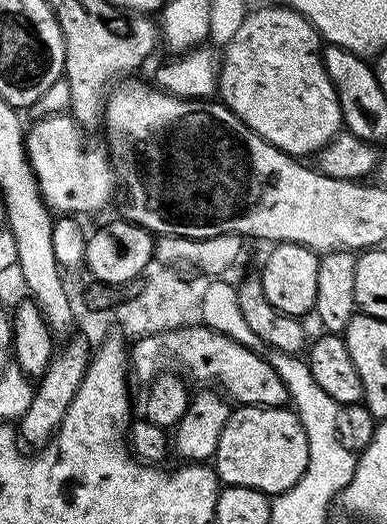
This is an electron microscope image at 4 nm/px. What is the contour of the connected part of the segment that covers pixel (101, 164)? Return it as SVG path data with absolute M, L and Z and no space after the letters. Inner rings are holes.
M43 115L38 118L39 122L35 126L26 130L27 134L27 158L31 164L31 169L35 172L35 178L39 184L39 190L43 196L43 201L47 205L47 208L54 211L59 215L79 215L75 213L95 213L98 209L103 209L111 201L111 192L115 189L115 173L116 170L111 164L111 158L108 150L104 148L102 144L99 145L86 145L83 142L83 136L85 136L84 130L81 128L78 121L70 115Z

